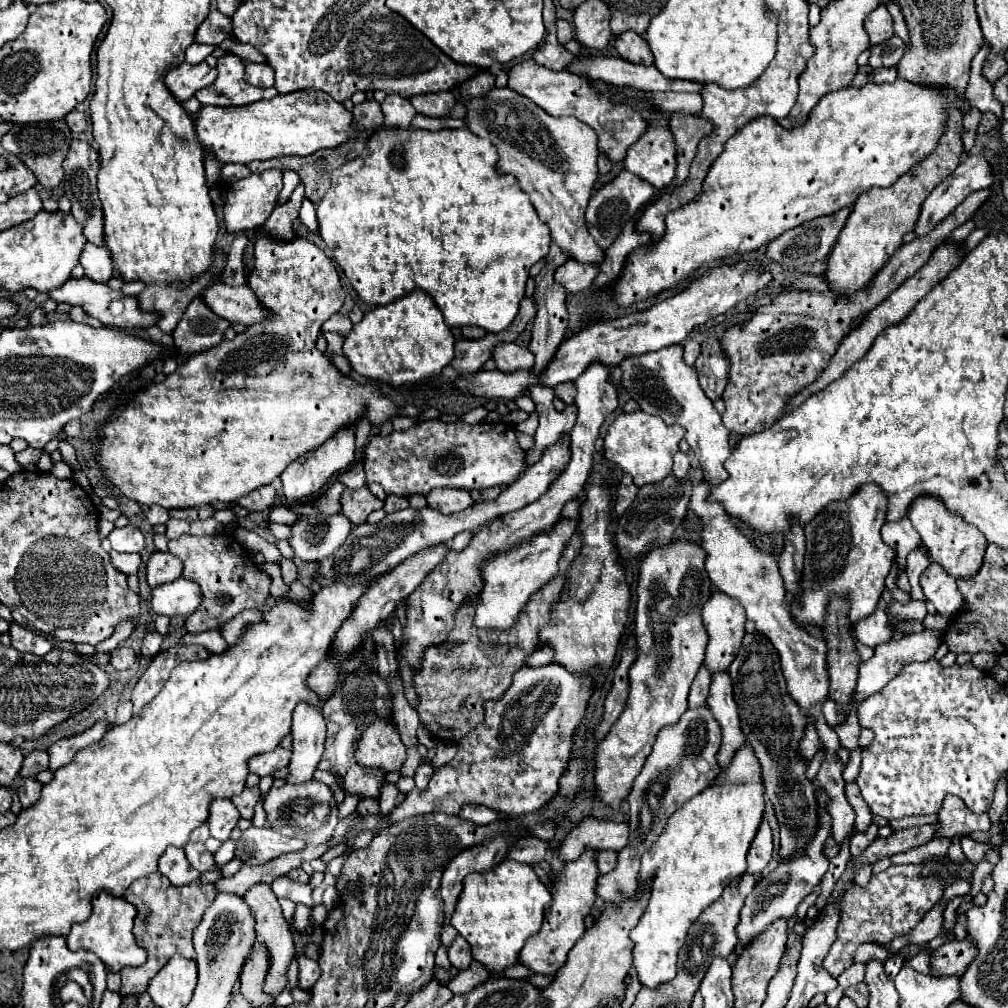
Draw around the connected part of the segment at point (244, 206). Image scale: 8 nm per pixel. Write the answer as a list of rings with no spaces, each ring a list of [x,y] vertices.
[[[264,170],[258,176],[248,176],[244,180],[238,180],[232,184],[228,192],[228,200],[224,206],[224,222],[230,232],[244,232],[248,228],[258,228],[262,226],[268,216],[272,214],[276,202],[278,202],[278,192],[282,190],[282,170]]]

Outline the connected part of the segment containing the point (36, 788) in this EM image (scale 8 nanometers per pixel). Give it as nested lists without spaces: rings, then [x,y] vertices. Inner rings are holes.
[[[22,778],[22,786],[18,788],[20,804],[24,808],[32,806],[40,798],[40,790],[42,790],[42,784],[36,778]]]

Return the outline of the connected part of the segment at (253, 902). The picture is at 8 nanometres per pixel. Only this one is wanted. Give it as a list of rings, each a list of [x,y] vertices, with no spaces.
[[[254,884],[254,888],[250,888],[250,892],[246,892],[244,902],[252,908],[254,918],[256,918],[256,934],[258,934],[258,944],[266,946],[270,950],[270,974],[266,978],[266,992],[272,996],[278,996],[280,990],[286,986],[286,970],[290,966],[290,960],[294,956],[294,940],[292,934],[288,930],[288,924],[282,916],[278,898],[274,896],[272,888],[268,884]]]

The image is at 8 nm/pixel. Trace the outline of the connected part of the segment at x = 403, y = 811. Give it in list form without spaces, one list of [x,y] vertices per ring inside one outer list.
[[[558,664],[520,668],[504,696],[486,702],[484,722],[460,740],[458,754],[434,772],[424,790],[408,792],[406,800],[390,812],[388,824],[428,812],[456,816],[466,804],[486,806],[508,816],[530,814],[546,806],[558,792],[558,778],[570,758],[572,732],[586,712],[590,694],[590,678],[580,676],[578,680]]]

